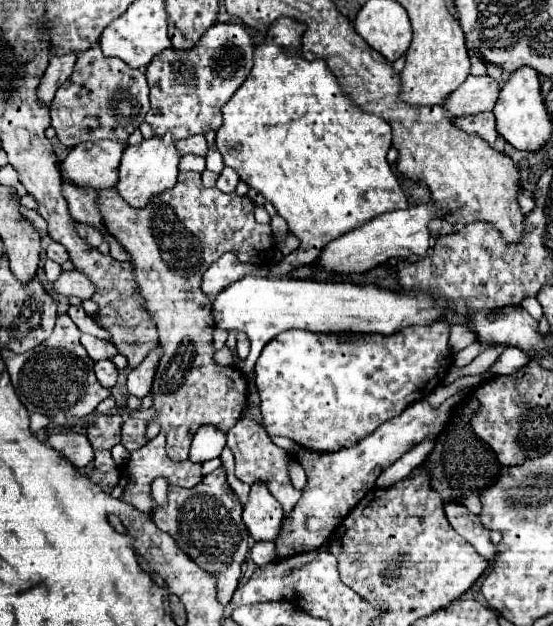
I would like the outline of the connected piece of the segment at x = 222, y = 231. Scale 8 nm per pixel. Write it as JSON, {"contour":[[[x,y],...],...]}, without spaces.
{"contour":[[[181,171],[177,185],[153,195],[143,209],[131,207],[115,187],[97,191],[97,207],[101,211],[107,233],[131,255],[139,293],[145,301],[145,309],[155,321],[163,357],[159,361],[151,387],[153,409],[157,411],[157,417],[153,421],[159,421],[161,431],[167,435],[167,455],[173,461],[183,461],[187,459],[191,439],[201,425],[213,425],[219,431],[229,431],[241,419],[247,407],[247,381],[243,373],[239,373],[231,365],[217,365],[213,359],[215,347],[211,339],[211,325],[215,323],[211,317],[211,299],[201,291],[201,277],[207,267],[225,251],[235,253],[245,263],[265,265],[267,251],[273,245],[271,227],[259,225],[253,219],[253,203],[247,197],[239,197],[237,193],[221,193],[217,187],[207,189],[201,183],[201,175],[195,171]]]}

